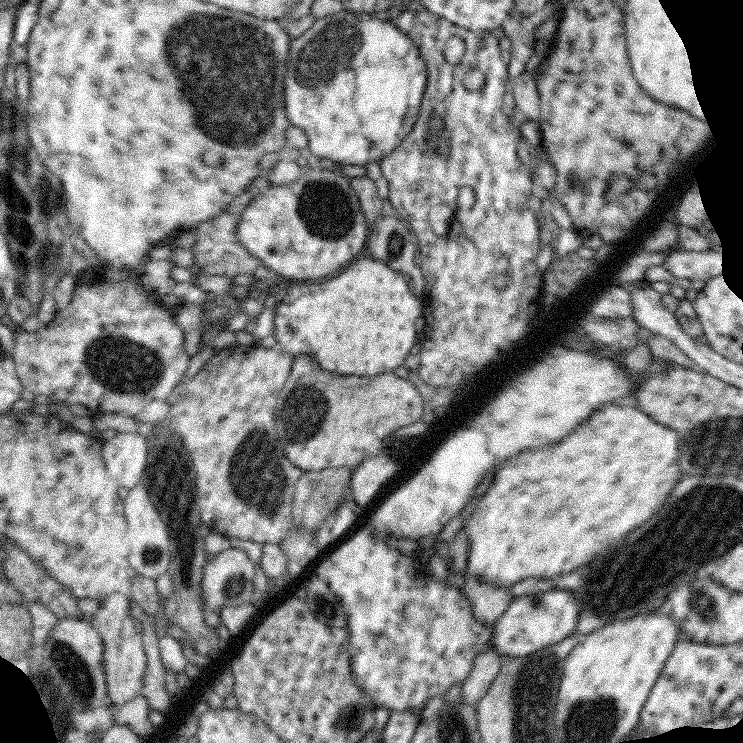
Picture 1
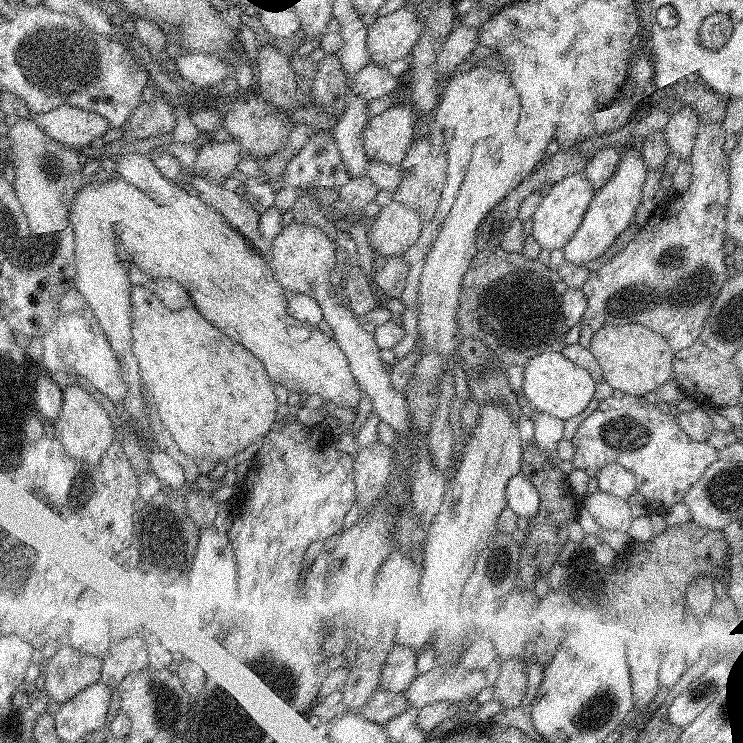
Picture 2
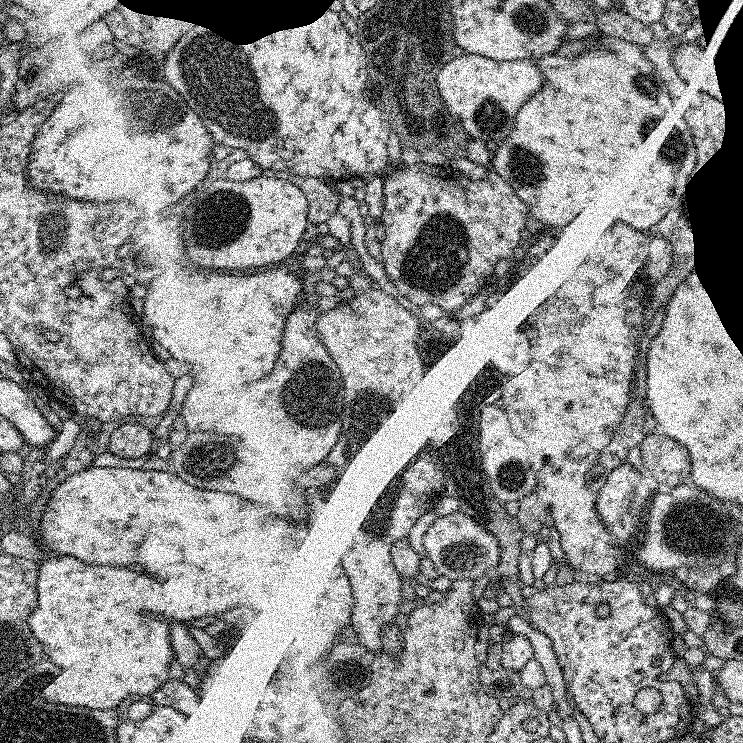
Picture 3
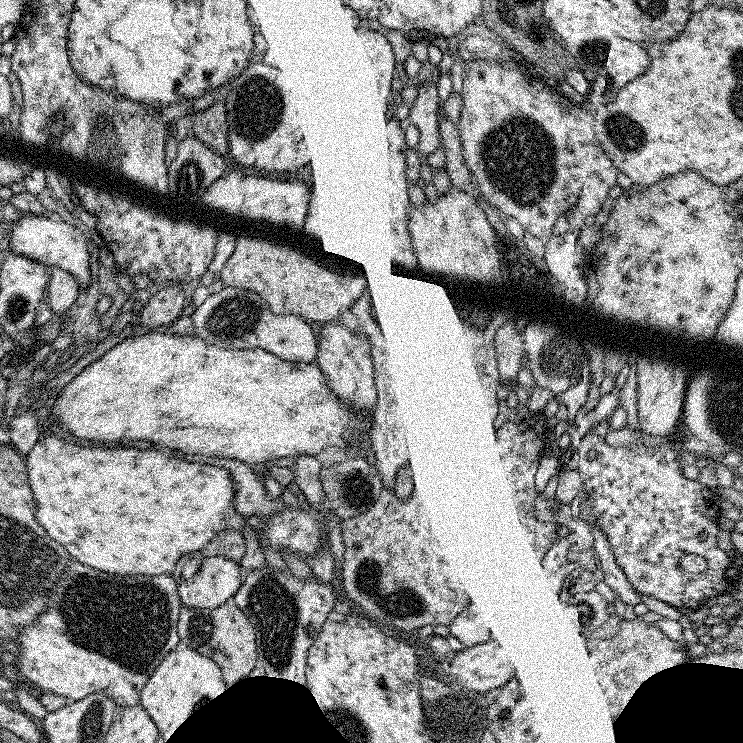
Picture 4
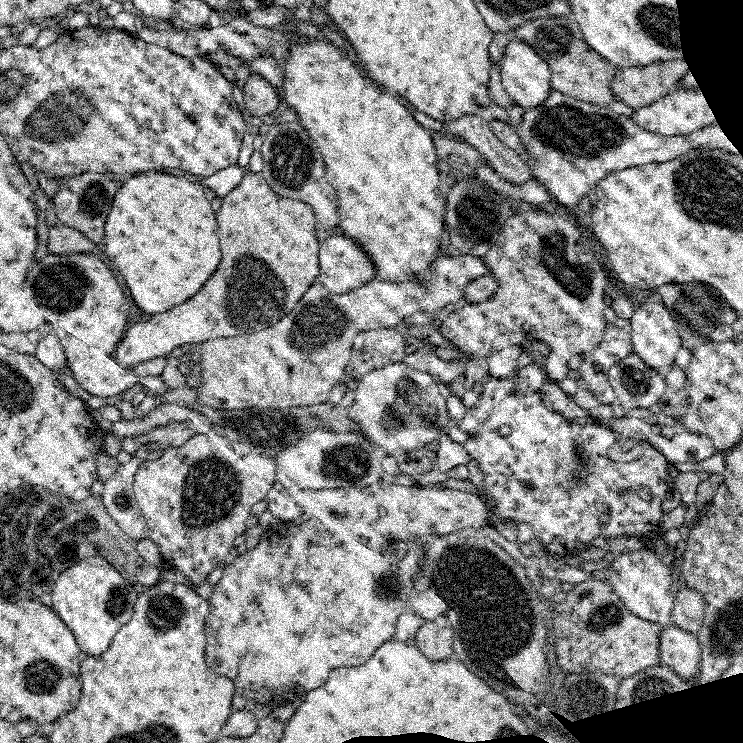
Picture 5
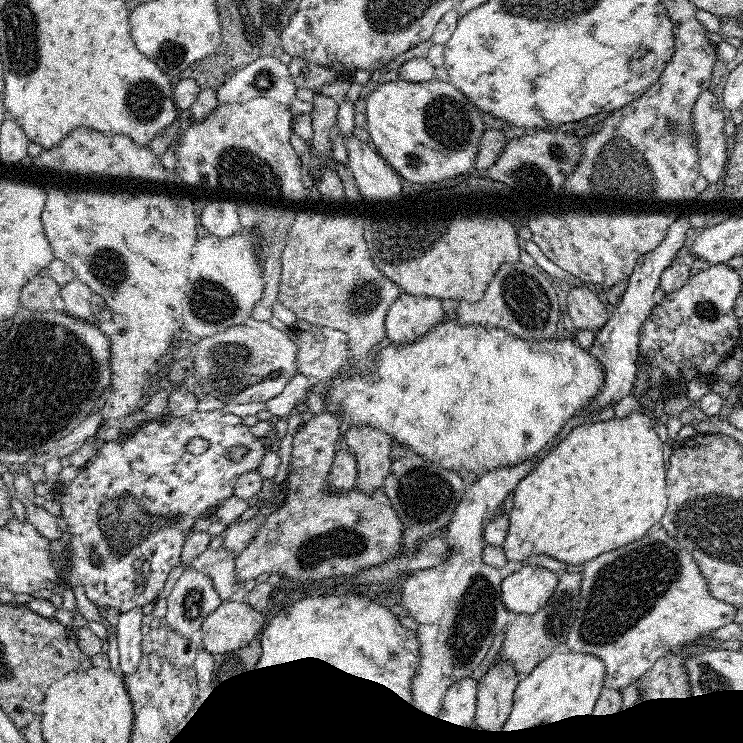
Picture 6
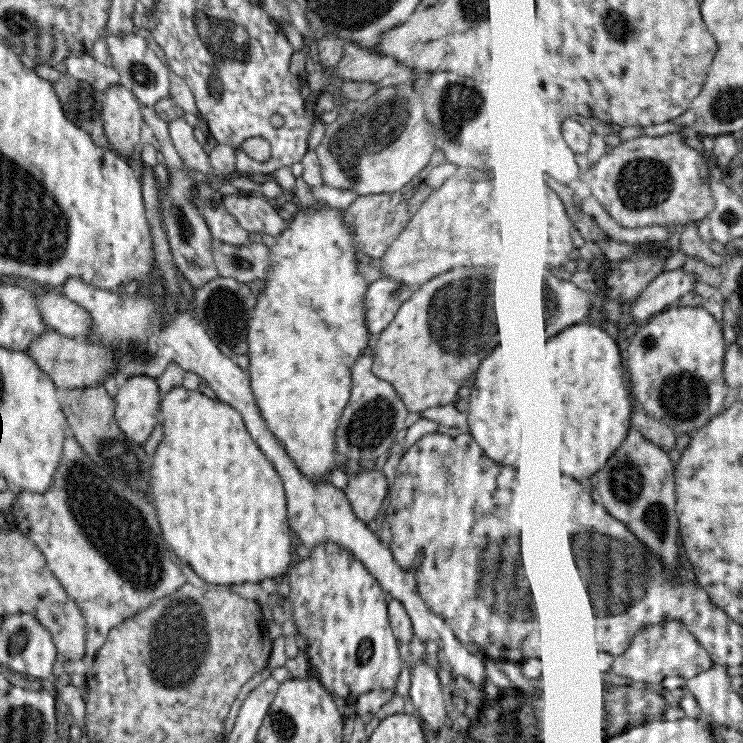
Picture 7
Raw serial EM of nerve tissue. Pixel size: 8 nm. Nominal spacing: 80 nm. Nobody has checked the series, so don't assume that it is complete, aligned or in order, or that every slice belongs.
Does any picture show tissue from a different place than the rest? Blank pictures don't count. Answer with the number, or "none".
2

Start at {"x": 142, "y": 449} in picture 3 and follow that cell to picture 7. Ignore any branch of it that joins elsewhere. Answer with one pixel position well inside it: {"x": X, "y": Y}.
{"x": 365, "y": 494}

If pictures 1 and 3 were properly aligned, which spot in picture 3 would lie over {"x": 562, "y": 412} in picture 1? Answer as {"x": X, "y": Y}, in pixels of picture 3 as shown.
{"x": 73, "y": 555}

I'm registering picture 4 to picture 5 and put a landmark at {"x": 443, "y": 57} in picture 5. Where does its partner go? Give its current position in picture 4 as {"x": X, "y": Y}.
{"x": 165, "y": 519}

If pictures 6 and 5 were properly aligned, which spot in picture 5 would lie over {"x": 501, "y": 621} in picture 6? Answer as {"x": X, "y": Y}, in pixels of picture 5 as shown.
{"x": 561, "y": 100}

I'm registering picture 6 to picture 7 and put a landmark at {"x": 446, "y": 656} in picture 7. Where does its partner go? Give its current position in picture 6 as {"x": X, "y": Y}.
{"x": 703, "y": 222}

